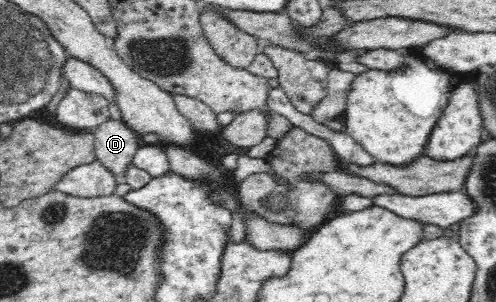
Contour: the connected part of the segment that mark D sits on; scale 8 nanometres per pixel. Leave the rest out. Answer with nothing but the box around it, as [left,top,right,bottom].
[93,118,140,182]

